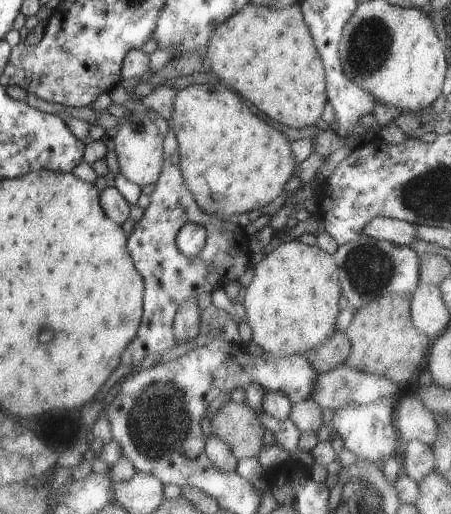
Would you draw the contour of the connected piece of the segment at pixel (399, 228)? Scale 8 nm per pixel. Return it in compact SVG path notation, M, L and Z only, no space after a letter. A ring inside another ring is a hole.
M377 216L366 223L361 234L371 239L385 240L400 246L408 246L413 239L417 240L415 237L416 229L415 224L395 218Z

